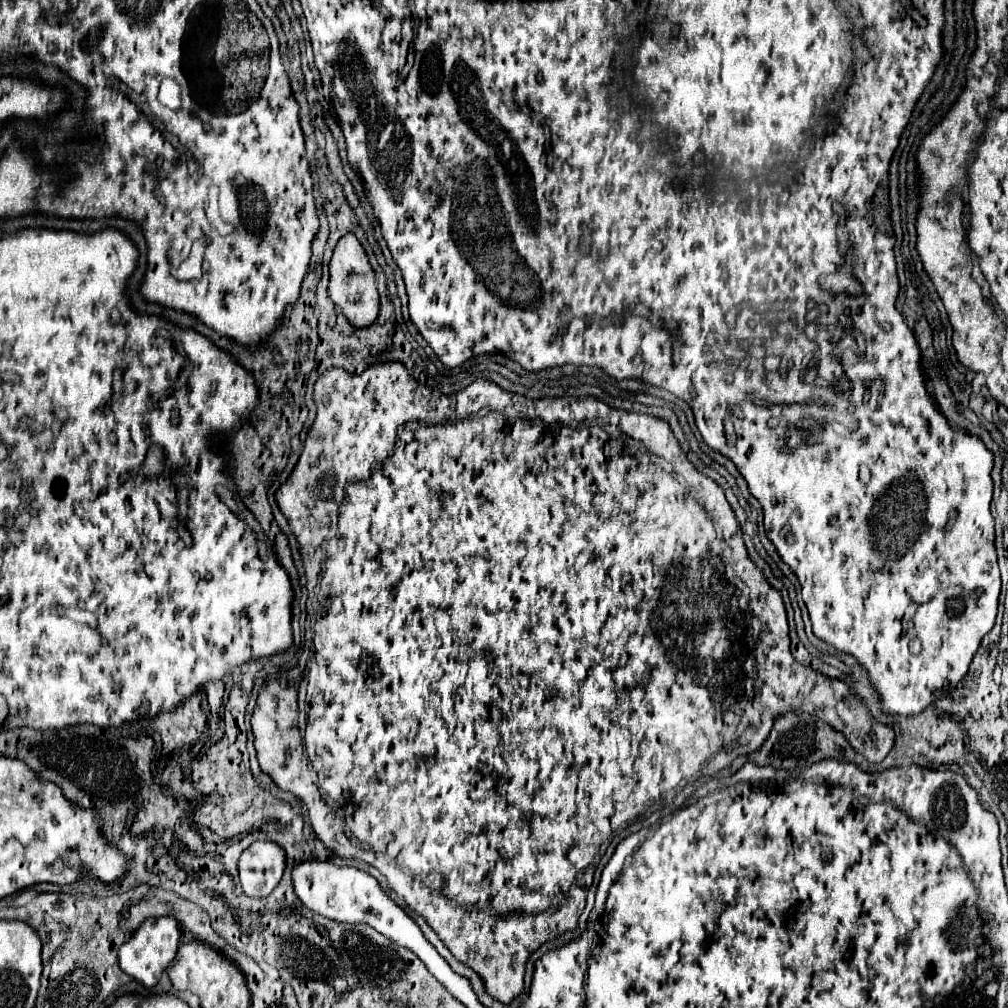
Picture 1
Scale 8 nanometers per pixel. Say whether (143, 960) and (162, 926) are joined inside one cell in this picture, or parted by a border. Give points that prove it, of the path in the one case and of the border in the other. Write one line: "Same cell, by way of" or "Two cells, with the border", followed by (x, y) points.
Same cell, by way of (153, 943)

